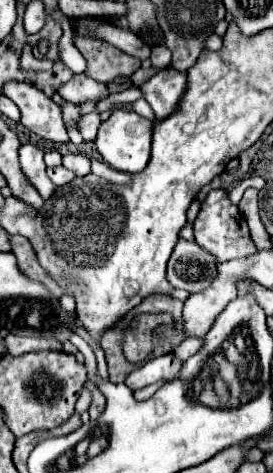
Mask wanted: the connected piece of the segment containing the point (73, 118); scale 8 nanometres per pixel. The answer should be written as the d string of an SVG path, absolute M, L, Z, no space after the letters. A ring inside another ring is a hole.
M65 102L61 106L61 112L63 112L63 120L65 120L65 126L69 130L69 140L73 144L81 144L83 138L81 138L81 132L79 132L79 120L81 120L81 108L79 104L73 104L73 102Z

